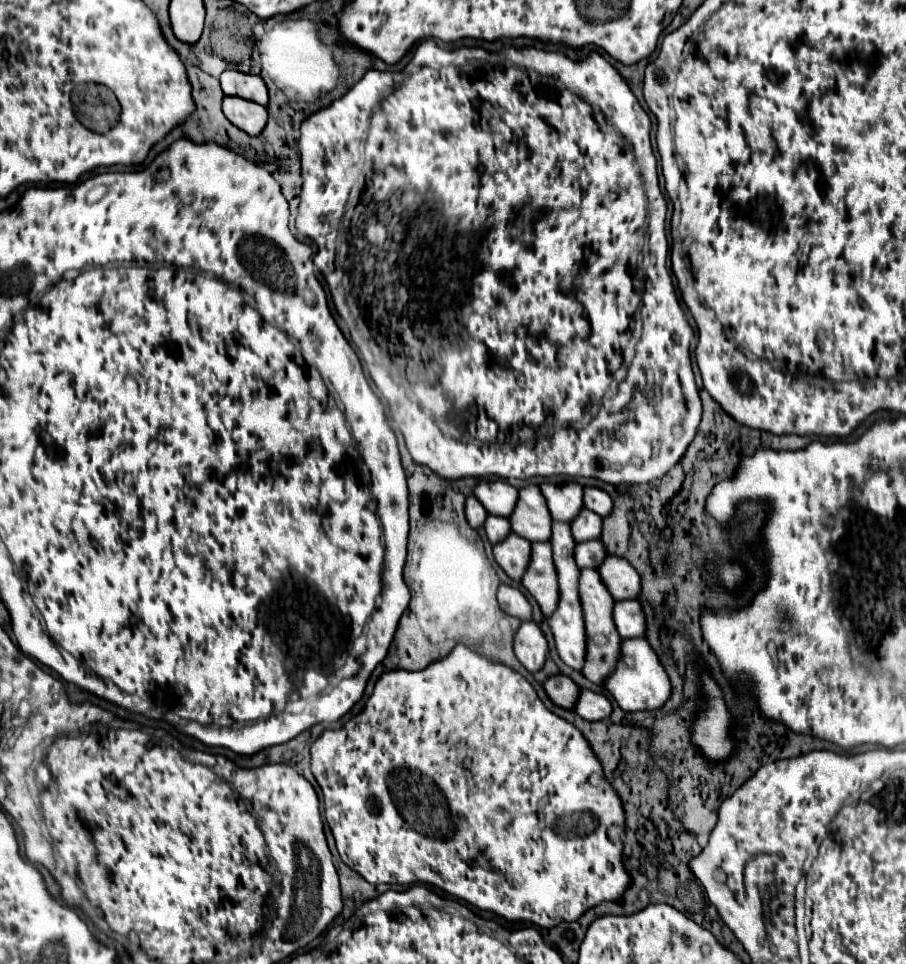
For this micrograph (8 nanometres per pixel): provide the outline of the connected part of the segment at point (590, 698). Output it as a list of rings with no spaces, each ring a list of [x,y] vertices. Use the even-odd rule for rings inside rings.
[[[581,690],[573,708],[585,720],[605,720],[611,714],[611,702],[603,694],[595,694],[591,690]]]

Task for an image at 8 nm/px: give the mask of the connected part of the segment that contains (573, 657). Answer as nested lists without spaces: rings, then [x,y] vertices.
[[[553,522],[553,524],[551,524],[549,544],[551,544],[551,548],[553,548],[553,564],[555,564],[557,578],[559,578],[559,604],[557,604],[557,610],[551,614],[551,618],[547,618],[547,624],[549,624],[551,634],[553,634],[553,642],[555,642],[557,656],[559,656],[569,668],[581,670],[581,668],[583,668],[583,660],[585,660],[585,636],[583,636],[583,616],[581,616],[579,594],[577,594],[579,568],[575,568],[575,560],[573,560],[575,542],[571,540],[569,524]]]

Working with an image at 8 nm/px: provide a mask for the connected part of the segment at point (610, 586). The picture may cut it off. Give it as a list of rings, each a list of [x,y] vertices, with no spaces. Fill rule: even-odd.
[[[607,556],[597,568],[601,582],[615,600],[631,600],[639,594],[639,576],[635,568],[627,566],[627,560]]]

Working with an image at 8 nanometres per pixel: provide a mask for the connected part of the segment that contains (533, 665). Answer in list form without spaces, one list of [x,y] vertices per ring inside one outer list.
[[[523,622],[519,626],[519,630],[515,632],[515,656],[517,660],[529,670],[529,672],[537,672],[541,670],[541,666],[545,664],[547,658],[547,642],[543,632],[539,630],[537,624],[533,622]]]

